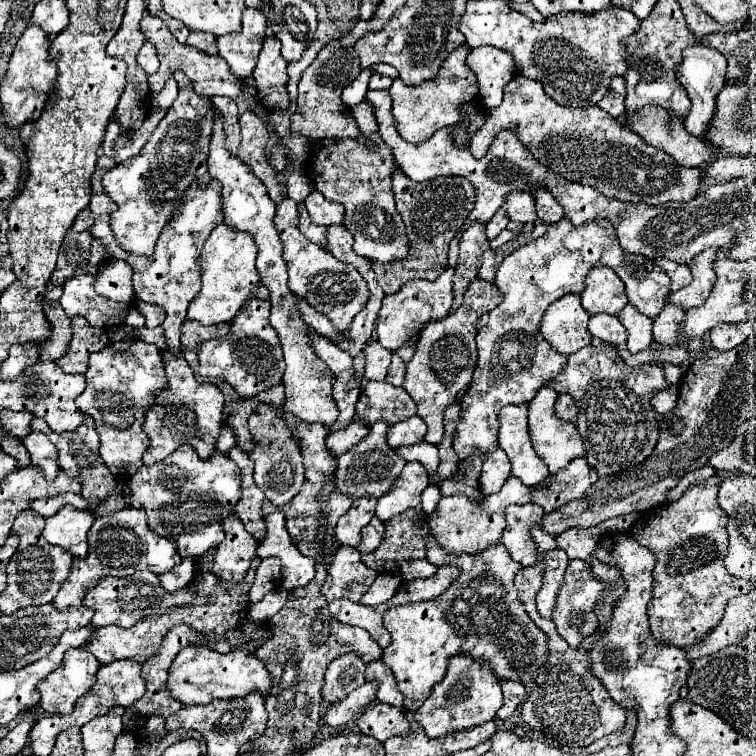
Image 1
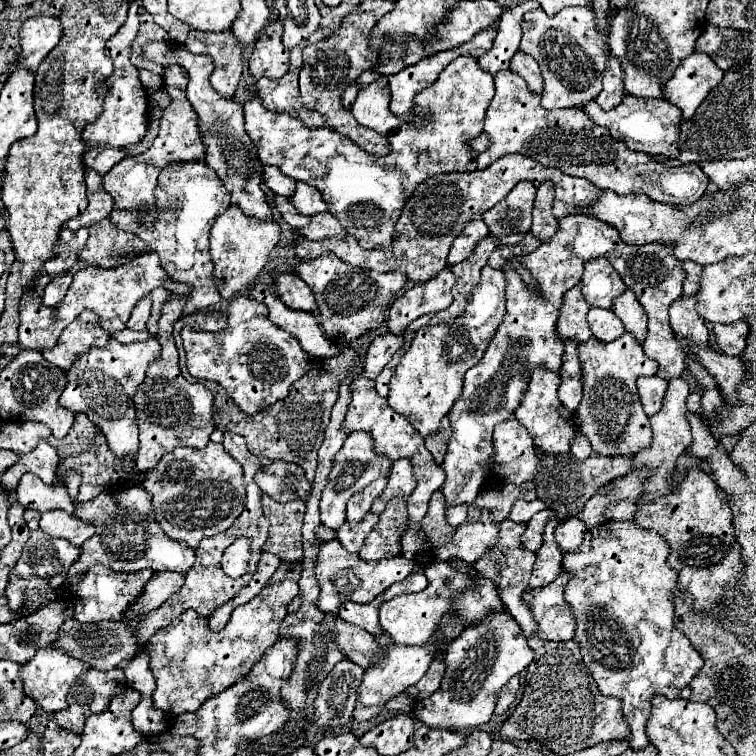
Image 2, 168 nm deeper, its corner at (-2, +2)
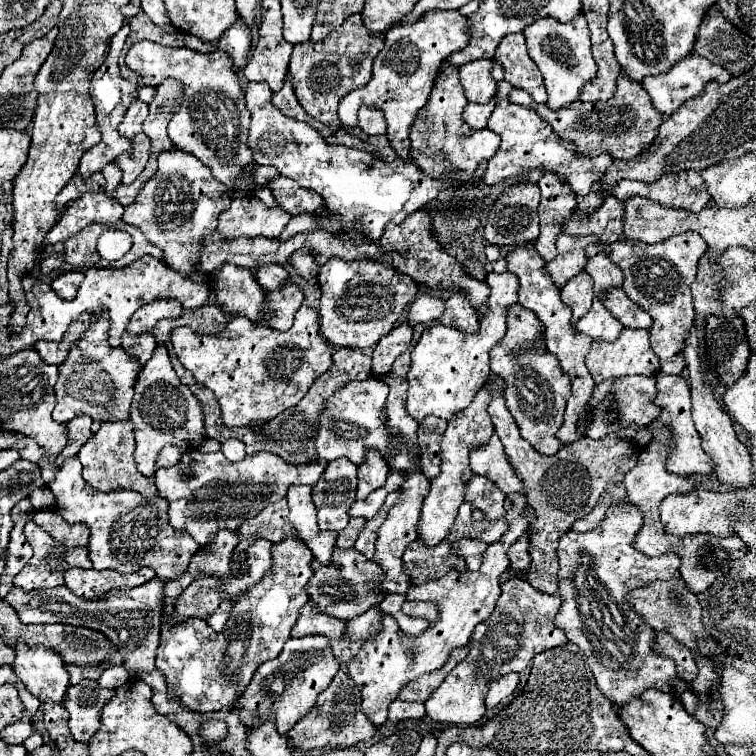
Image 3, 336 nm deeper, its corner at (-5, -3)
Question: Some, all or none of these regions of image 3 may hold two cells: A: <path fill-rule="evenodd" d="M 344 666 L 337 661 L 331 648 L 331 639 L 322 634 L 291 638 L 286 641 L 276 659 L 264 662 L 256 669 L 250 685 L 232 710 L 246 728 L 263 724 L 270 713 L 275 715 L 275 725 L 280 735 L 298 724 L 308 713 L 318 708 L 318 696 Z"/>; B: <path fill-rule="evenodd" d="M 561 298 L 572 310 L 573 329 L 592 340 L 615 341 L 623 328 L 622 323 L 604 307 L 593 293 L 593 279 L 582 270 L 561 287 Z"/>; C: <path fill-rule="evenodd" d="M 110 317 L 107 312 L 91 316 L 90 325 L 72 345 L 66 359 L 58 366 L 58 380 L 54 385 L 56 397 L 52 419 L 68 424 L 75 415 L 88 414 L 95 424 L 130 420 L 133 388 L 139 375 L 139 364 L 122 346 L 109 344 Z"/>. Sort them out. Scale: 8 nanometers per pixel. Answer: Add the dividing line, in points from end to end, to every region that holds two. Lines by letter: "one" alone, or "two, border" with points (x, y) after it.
A: one
B: two, border (595, 297), (587, 311), (573, 324)
C: one

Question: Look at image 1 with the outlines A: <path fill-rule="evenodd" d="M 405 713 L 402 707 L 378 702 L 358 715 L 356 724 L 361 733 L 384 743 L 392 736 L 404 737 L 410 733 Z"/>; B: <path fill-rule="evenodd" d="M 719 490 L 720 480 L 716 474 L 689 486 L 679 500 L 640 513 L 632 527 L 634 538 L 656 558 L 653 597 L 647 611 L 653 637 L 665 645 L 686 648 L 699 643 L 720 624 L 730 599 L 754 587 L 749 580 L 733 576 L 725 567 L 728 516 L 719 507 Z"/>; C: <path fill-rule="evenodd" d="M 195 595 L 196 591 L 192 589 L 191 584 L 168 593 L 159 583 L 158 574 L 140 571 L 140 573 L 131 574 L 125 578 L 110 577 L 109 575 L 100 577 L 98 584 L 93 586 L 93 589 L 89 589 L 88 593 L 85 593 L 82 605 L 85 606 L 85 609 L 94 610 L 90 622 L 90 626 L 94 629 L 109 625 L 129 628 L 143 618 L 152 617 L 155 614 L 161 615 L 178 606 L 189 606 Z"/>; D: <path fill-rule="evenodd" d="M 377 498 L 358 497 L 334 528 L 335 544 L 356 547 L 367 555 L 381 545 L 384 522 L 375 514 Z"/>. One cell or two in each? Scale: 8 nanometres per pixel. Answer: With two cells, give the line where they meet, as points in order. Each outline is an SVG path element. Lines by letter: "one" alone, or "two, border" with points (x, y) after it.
A: one
B: one
C: one
D: two, border (375, 516), (360, 531), (360, 542), (356, 547)

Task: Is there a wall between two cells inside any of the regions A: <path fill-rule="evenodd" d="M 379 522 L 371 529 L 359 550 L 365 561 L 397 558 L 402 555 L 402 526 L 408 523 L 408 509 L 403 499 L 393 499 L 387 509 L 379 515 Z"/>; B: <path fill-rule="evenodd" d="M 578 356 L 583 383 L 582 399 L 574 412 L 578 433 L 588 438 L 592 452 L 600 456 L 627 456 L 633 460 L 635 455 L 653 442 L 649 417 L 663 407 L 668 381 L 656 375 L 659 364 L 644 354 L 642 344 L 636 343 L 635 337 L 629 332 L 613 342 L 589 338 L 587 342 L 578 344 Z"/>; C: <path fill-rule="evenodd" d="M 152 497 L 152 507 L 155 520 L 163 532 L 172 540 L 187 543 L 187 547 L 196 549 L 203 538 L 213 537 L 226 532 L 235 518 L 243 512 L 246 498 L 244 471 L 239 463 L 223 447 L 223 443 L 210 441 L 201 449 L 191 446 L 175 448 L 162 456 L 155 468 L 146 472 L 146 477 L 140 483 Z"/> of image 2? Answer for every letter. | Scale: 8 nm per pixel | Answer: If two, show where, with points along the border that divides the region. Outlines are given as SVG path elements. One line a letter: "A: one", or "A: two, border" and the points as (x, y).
A: one
B: two, border (655, 375), (641, 376), (636, 381), (640, 402), (648, 417)
C: one

